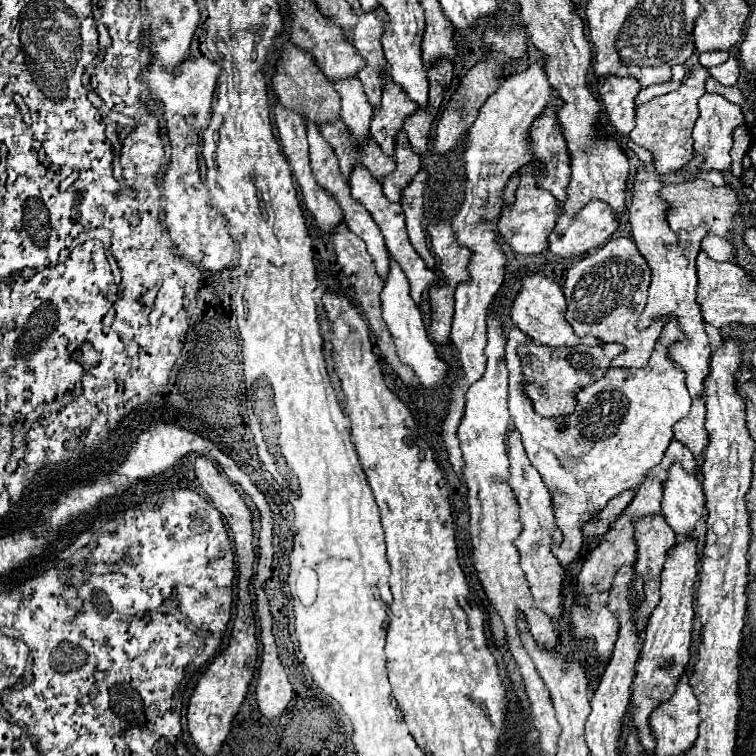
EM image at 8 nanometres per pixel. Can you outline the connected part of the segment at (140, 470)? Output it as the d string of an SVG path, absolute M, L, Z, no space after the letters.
M157 422L157 424L151 424L149 428L145 428L137 436L137 440L131 444L131 448L127 452L127 458L113 472L125 476L129 482L137 482L141 478L147 478L147 476L153 476L153 474L159 474L159 472L171 468L177 462L177 458L183 458L185 454L191 454L191 452L207 456L207 458L213 456L217 460L217 464L223 468L223 474L231 482L237 482L243 488L243 492L257 492L257 490L253 490L251 480L243 474L243 470L239 470L239 466L235 466L235 462L231 460L231 456L227 456L221 448L217 448L215 444L211 444L211 440L203 438L201 434L185 430L185 428L181 428L177 424L171 424L171 422Z

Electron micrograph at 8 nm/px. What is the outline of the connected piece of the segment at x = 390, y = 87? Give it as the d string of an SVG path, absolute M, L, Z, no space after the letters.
M381 70L381 78L383 78L383 96L381 104L375 106L373 110L369 130L371 136L375 136L375 140L379 142L381 150L387 156L393 156L395 134L403 128L403 118L407 118L407 114L413 114L417 106L411 98L407 98L403 88L395 84L395 80L385 70Z

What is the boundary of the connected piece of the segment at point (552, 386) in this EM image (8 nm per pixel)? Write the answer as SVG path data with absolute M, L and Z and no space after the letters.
M527 342L523 346L519 346L519 356L521 356L521 370L523 370L523 394L531 400L533 410L539 416L561 416L567 414L575 408L575 392L595 380L599 380L607 370L609 370L609 362L611 358L619 356L623 352L623 346L619 344L603 344L603 346L577 346L577 348L547 348L543 344L537 342Z

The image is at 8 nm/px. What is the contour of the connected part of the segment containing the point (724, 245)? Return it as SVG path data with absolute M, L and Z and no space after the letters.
M707 236L701 242L701 250L711 258L711 260L733 260L735 248L727 238L721 236Z

